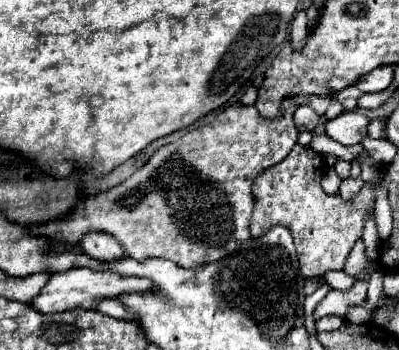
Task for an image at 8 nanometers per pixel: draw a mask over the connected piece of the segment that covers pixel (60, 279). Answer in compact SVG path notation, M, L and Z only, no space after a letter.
M74 268L68 272L56 272L50 274L48 284L42 288L40 296L32 302L36 310L42 314L54 314L54 312L66 312L66 310L96 310L98 302L106 298L118 298L122 294L140 294L140 292L150 292L154 290L154 284L148 278L138 278L138 276L120 276L116 272L104 272L104 270L90 270L90 268Z

